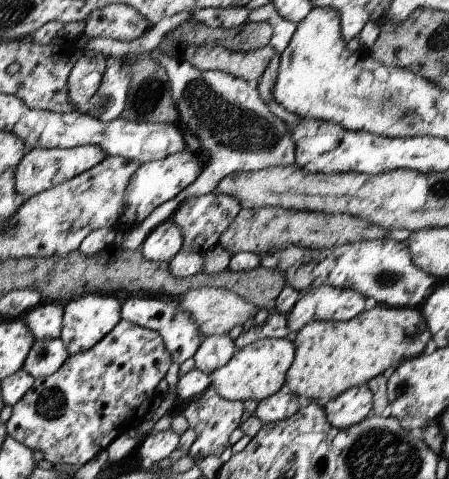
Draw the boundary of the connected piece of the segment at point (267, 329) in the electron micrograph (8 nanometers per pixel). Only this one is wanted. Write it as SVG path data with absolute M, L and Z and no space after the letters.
M272 310L269 311L268 318L266 318L266 322L262 326L253 326L250 330L243 330L235 340L235 347L237 350L242 350L244 346L248 346L254 341L263 338L284 338L288 334L290 334L288 315Z

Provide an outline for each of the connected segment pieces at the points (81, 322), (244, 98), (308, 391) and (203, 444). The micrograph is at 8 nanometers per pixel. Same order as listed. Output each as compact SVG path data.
M87 294L81 298L76 298L76 300L70 300L63 308L64 314L60 338L70 355L90 350L106 334L114 330L116 324L122 320L122 305L118 299L112 296Z
M158 49L150 52L166 70L172 96L179 112L179 125L190 130L200 140L200 153L206 158L206 166L198 180L187 186L181 196L170 199L154 209L140 224L129 231L118 234L114 239L115 247L139 250L146 237L172 215L185 199L198 198L214 193L226 176L238 172L254 172L263 168L292 166L295 163L295 146L287 124L270 111L264 104L255 83L232 76L224 71L201 71L184 59L164 56Z
M377 304L344 322L314 320L293 340L296 358L286 372L285 383L294 394L312 398L314 402L336 398L350 388L366 386L389 367L420 356L431 339L432 332L419 308Z
M210 385L202 396L192 400L183 411L189 427L196 432L196 440L189 448L188 454L196 461L209 455L222 456L231 447L230 434L240 426L242 414L244 414L243 402L222 398L216 392L216 388Z

